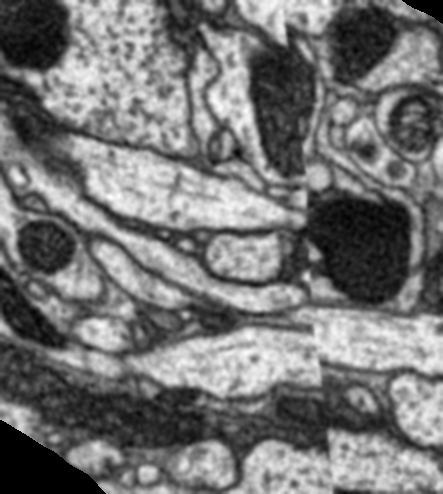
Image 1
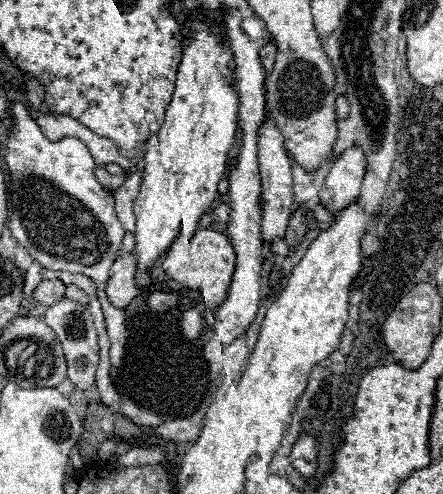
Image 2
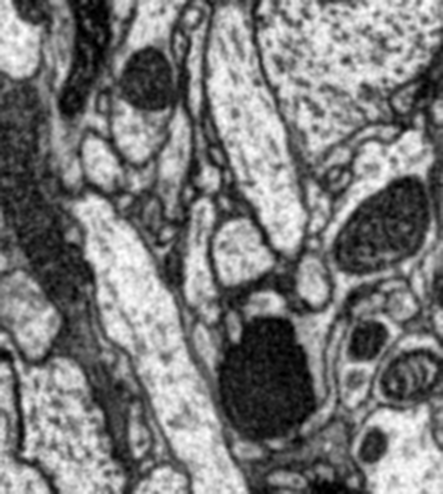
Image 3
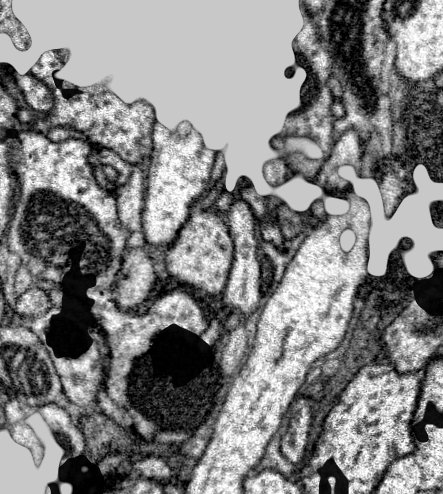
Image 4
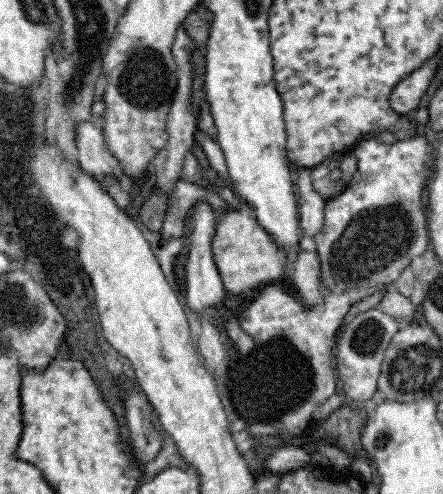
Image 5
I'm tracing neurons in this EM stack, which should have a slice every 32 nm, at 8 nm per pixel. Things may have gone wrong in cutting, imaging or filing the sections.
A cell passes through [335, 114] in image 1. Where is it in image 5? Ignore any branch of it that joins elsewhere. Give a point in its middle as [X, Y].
[395, 305]

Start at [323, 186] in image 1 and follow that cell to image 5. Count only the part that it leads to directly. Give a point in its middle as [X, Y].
[306, 270]

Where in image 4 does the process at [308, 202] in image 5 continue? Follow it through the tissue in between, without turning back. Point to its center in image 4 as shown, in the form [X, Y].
[129, 197]

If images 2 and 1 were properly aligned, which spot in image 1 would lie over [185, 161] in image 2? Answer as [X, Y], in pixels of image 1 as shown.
[162, 187]

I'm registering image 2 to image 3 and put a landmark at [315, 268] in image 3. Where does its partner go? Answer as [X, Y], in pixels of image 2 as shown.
[124, 265]

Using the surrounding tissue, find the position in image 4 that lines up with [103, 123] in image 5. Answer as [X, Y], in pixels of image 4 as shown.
[335, 128]

